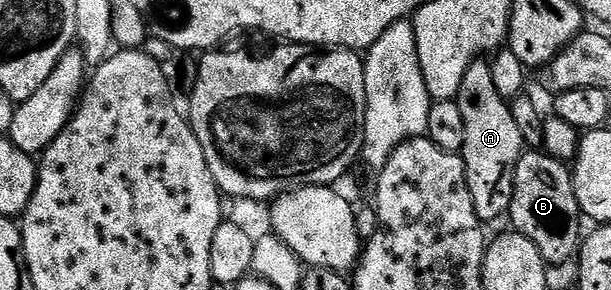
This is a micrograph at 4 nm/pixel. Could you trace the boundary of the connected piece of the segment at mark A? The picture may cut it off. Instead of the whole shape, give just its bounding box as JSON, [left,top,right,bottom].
[454,59,525,222]

